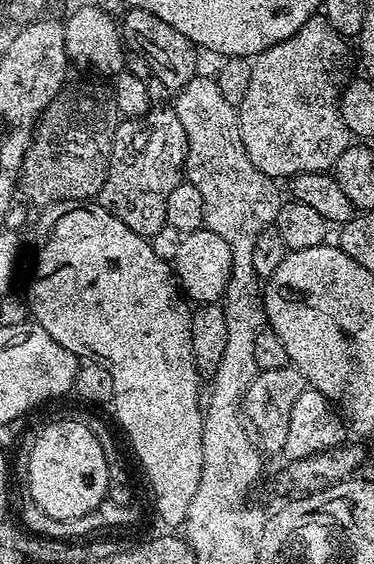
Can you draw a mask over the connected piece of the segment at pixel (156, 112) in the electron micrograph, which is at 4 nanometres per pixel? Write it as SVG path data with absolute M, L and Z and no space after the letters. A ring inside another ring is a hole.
M159 105L153 106L135 126L146 135L150 165L132 179L120 179L124 177L120 175L120 143L113 139L106 181L99 193L98 205L106 209L106 213L118 217L126 229L134 229L134 233L150 237L166 225L166 197L170 197L170 192L185 178L184 162L188 156L188 142L182 121L178 121L175 110L169 108L167 111Z

